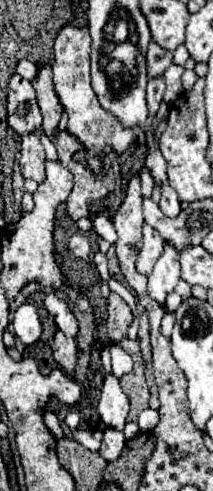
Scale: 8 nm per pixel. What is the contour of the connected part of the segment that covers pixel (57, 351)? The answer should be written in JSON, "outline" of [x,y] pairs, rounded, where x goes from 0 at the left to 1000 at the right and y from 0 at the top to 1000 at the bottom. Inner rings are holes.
{"outline":[[[268,674],[258,690],[239,699],[239,711],[249,711],[249,727],[286,743],[286,752],[305,760],[343,760],[352,743],[362,743],[362,703],[352,703],[352,690],[315,690],[286,674]]]}

